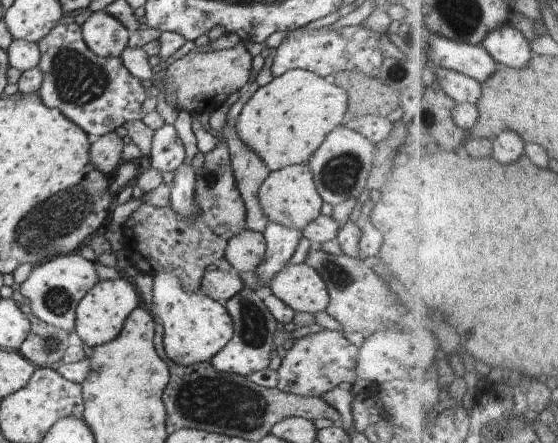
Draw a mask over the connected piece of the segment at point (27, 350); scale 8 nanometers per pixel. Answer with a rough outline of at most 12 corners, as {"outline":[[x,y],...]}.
{"outline":[[28,314],[18,352],[53,367],[70,347],[69,333]]}

